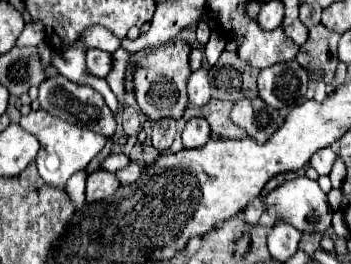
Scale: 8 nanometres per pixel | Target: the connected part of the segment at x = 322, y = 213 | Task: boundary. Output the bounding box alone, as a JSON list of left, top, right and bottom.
[263,176,331,234]

